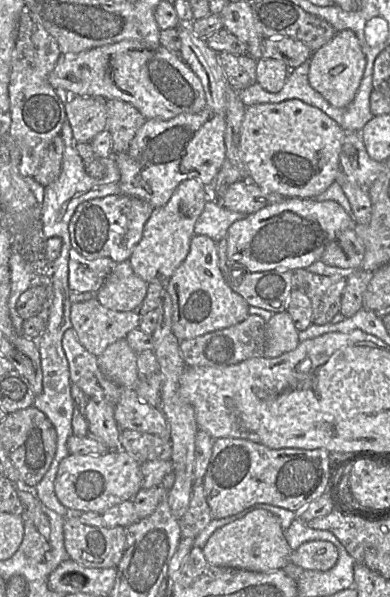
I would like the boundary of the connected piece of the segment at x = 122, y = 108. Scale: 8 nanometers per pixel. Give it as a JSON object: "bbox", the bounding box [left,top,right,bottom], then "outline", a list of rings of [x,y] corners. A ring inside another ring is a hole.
{"bbox":[106,99,146,153],"outline":[[[106,99],[107,130],[112,138],[112,153],[125,152],[146,118],[133,105],[120,99]]]}

